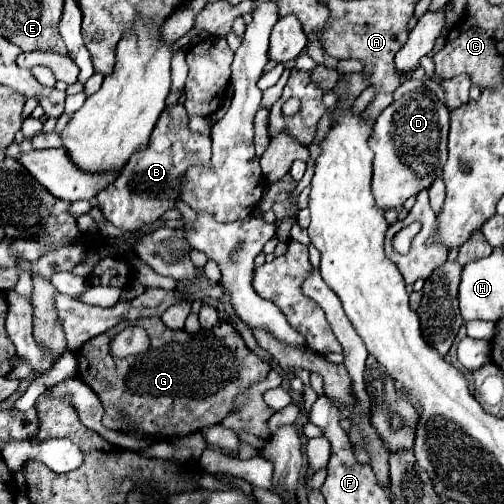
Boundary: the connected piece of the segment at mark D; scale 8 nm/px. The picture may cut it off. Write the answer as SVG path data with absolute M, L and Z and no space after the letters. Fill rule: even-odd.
M426 88L404 94L404 104L390 104L374 124L370 136L370 148L374 152L374 178L372 194L376 206L382 210L400 208L410 196L418 194L424 188L442 176L442 168L448 158L446 138L448 138L448 120L450 112L444 104L436 104L436 98L430 98Z

